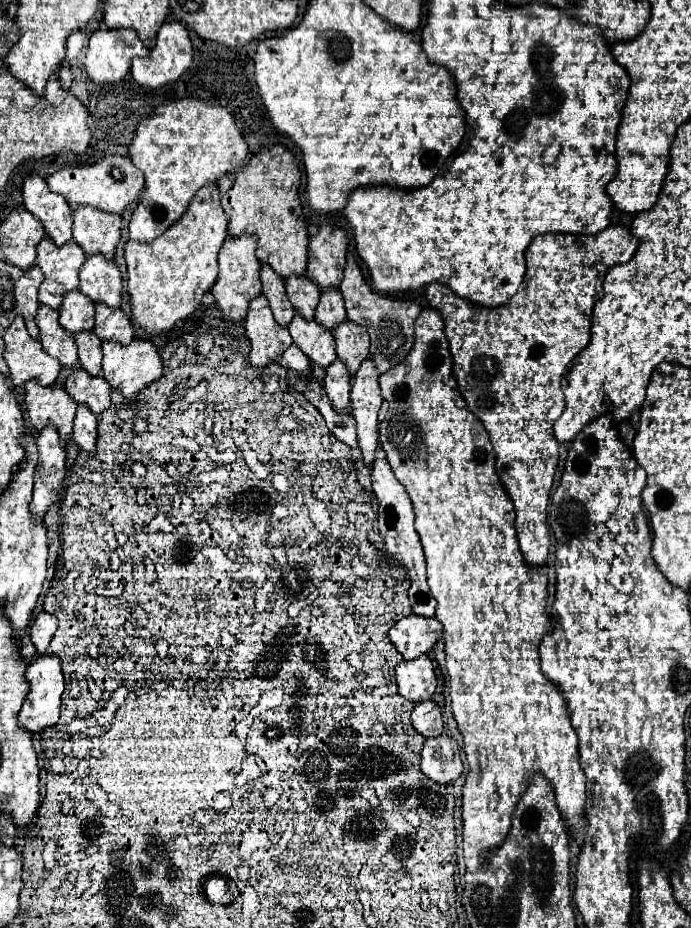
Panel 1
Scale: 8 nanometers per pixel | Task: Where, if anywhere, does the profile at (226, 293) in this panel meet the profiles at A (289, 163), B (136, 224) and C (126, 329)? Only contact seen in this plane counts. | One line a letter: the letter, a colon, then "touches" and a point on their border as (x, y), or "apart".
A: touches (256, 245)
B: apart
C: apart

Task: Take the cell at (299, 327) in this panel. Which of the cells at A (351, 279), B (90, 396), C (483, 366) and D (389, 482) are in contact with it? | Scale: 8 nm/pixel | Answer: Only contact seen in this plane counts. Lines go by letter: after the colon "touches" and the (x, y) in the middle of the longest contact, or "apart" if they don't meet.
A: apart
B: apart
C: apart
D: apart

